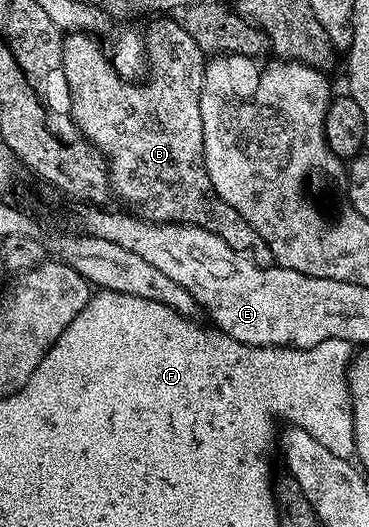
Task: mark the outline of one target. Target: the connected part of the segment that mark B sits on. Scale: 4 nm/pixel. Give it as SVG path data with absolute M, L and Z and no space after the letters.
M158 17L144 31L148 78L145 81L122 79L113 62L102 52L102 47L85 30L67 34L62 40L62 72L66 78L64 87L70 93L70 116L90 145L106 160L110 173L110 189L126 203L131 203L133 214L149 219L152 223L187 223L190 227L208 229L216 233L232 250L261 267L275 266L272 249L212 189L212 181L204 165L202 152L203 125L200 121L200 89L202 74L206 68L204 53L192 37L184 30L181 22L170 17Z

